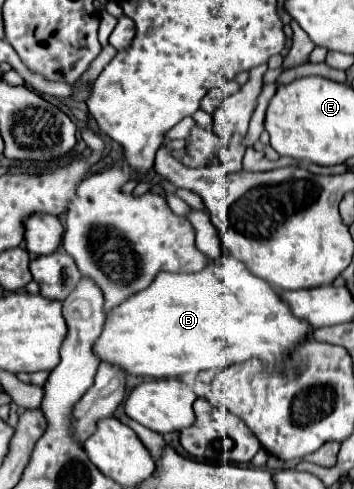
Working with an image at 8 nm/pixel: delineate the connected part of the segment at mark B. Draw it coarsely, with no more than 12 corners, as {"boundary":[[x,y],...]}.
{"boundary":[[223,245],[117,304],[99,362],[281,368],[311,328]]}

